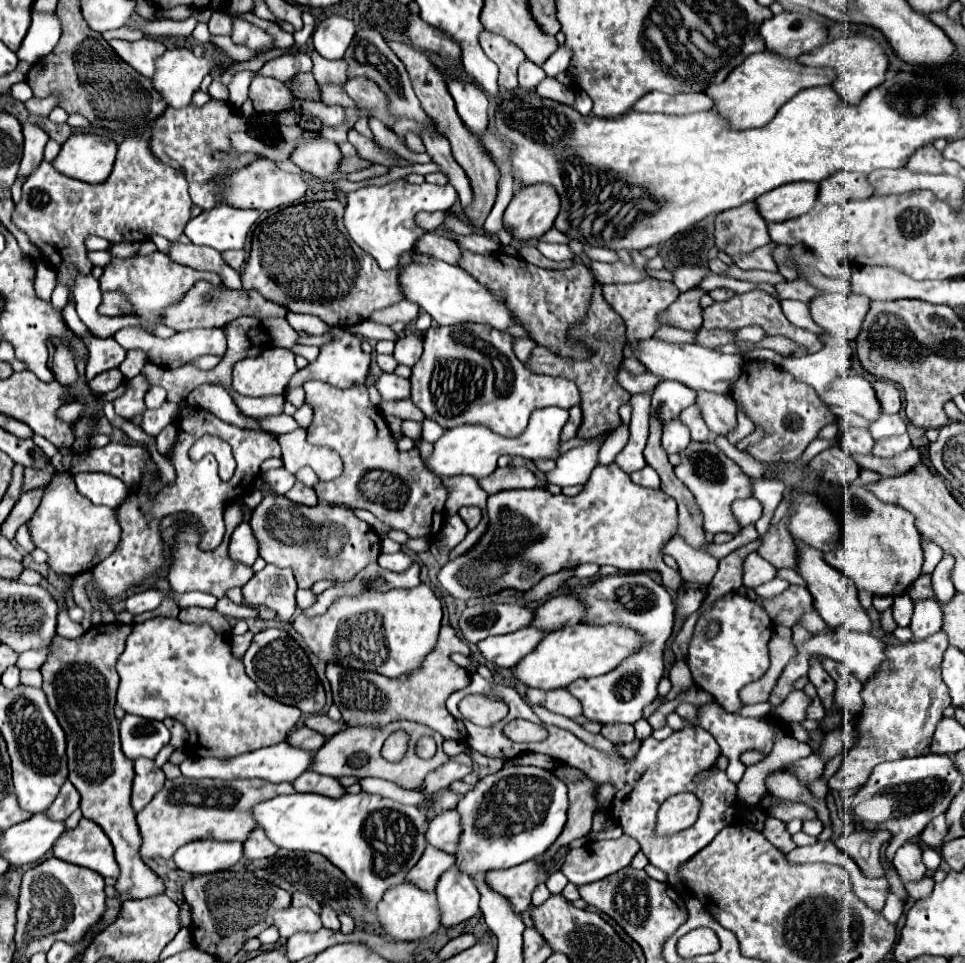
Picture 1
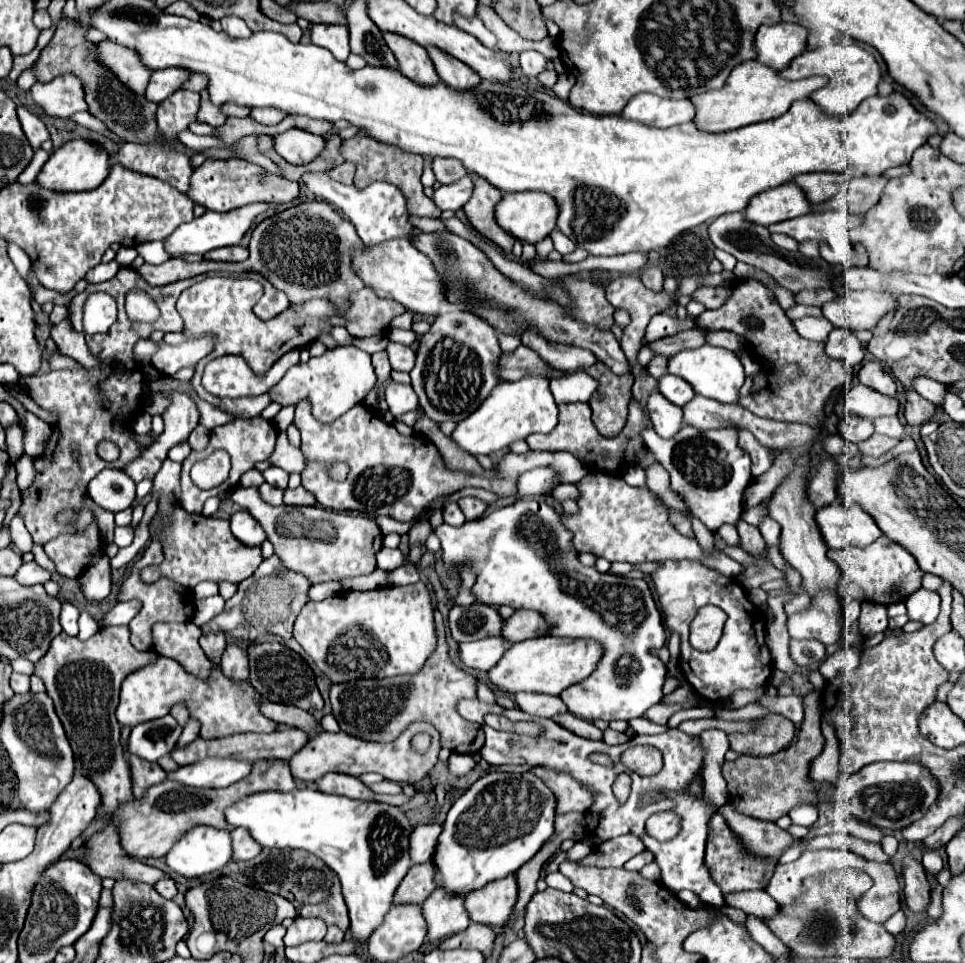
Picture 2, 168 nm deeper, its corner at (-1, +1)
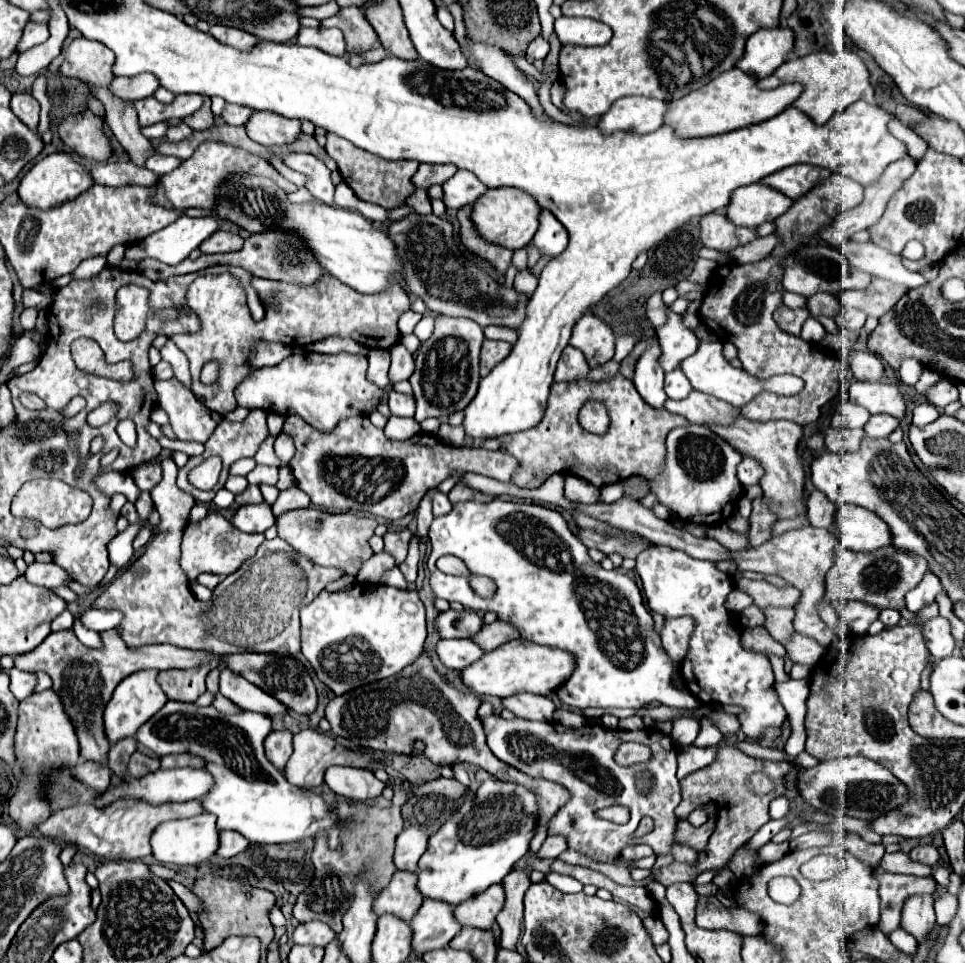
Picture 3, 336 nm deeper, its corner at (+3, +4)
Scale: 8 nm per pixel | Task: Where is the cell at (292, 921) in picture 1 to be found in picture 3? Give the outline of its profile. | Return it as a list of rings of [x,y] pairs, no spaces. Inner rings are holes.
[[[311,920],[305,924],[299,924],[293,932],[295,944],[309,944],[309,946],[325,946],[335,938],[335,932],[319,920]]]

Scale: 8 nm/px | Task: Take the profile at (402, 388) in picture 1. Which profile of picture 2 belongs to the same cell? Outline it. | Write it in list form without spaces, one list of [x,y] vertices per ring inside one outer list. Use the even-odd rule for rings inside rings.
[[[391,381],[385,387],[385,401],[387,401],[393,417],[399,417],[403,413],[419,409],[417,395],[413,393],[413,387],[411,385],[401,385],[401,383],[395,383],[395,381]]]

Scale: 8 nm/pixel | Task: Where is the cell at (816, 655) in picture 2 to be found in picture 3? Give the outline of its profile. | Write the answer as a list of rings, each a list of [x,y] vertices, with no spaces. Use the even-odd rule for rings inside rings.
[[[773,608],[773,610],[765,610],[765,618],[767,618],[767,622],[765,622],[765,626],[767,626],[767,630],[769,630],[769,634],[777,640],[777,642],[781,642],[781,644],[785,644],[785,642],[789,642],[791,638],[793,638],[793,608]]]

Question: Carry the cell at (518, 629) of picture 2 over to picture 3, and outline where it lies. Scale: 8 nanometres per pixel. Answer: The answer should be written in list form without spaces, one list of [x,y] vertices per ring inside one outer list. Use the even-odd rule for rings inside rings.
[[[495,620],[493,624],[487,624],[481,628],[481,634],[477,634],[477,638],[473,642],[477,642],[485,652],[491,652],[493,648],[499,648],[505,642],[517,640],[519,638],[519,630],[503,620]]]

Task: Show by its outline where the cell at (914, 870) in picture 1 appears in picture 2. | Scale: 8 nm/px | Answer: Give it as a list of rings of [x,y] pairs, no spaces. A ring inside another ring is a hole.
[[[913,857],[903,859],[903,879],[905,879],[905,903],[909,911],[923,913],[931,903],[931,885],[927,881],[925,869]]]

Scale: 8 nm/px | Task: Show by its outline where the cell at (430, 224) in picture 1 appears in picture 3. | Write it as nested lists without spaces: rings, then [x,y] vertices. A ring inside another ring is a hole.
[[[327,134],[325,150],[337,162],[343,180],[353,188],[355,196],[365,200],[365,202],[373,202],[373,204],[379,204],[379,206],[391,210],[391,208],[403,206],[405,200],[415,192],[415,186],[413,186],[411,178],[417,172],[419,162],[413,162],[413,160],[385,160],[381,156],[375,156],[367,150],[361,150],[361,148],[353,146],[349,140],[345,140],[337,134]]]

